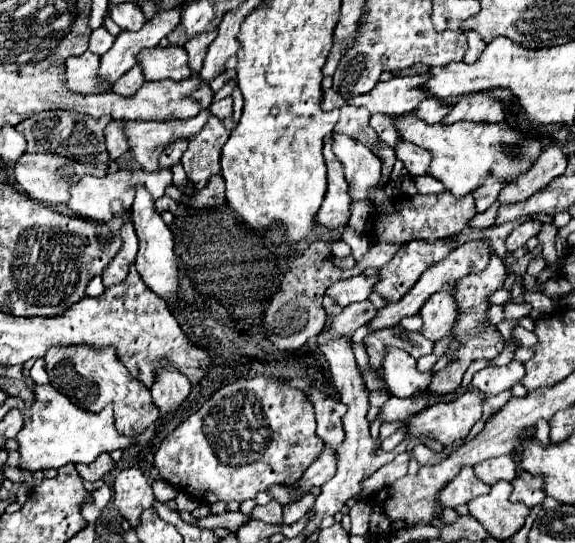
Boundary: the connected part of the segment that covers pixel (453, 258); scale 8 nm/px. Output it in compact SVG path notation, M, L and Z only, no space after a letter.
M479 239L479 241L471 241L471 243L465 243L465 245L457 247L457 249L453 249L443 261L439 261L439 263L433 265L433 267L429 267L429 269L421 275L421 279L417 281L417 285L415 285L399 303L387 303L387 307L383 307L381 311L377 311L377 315L375 315L373 321L369 323L369 331L377 331L377 329L385 329L385 327L395 327L395 325L399 323L399 319L403 319L403 317L407 317L407 315L417 315L419 309L421 309L421 305L423 305L433 293L437 293L443 285L455 283L455 281L459 281L461 277L465 277L465 275L469 275L469 273L479 273L479 271L483 271L483 269L487 267L487 261L489 261L489 247L491 247L489 241Z

